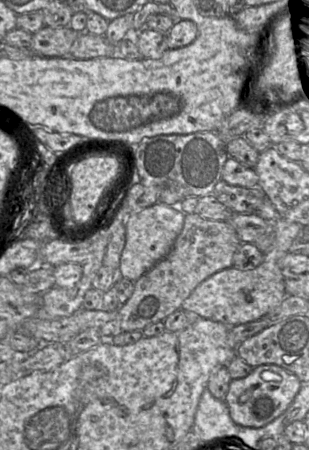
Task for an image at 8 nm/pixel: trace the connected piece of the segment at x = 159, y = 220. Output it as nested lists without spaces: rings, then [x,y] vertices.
[[[162,202],[132,214],[125,226],[125,245],[119,265],[120,278],[135,282],[167,256],[183,228],[185,215],[178,208]]]

